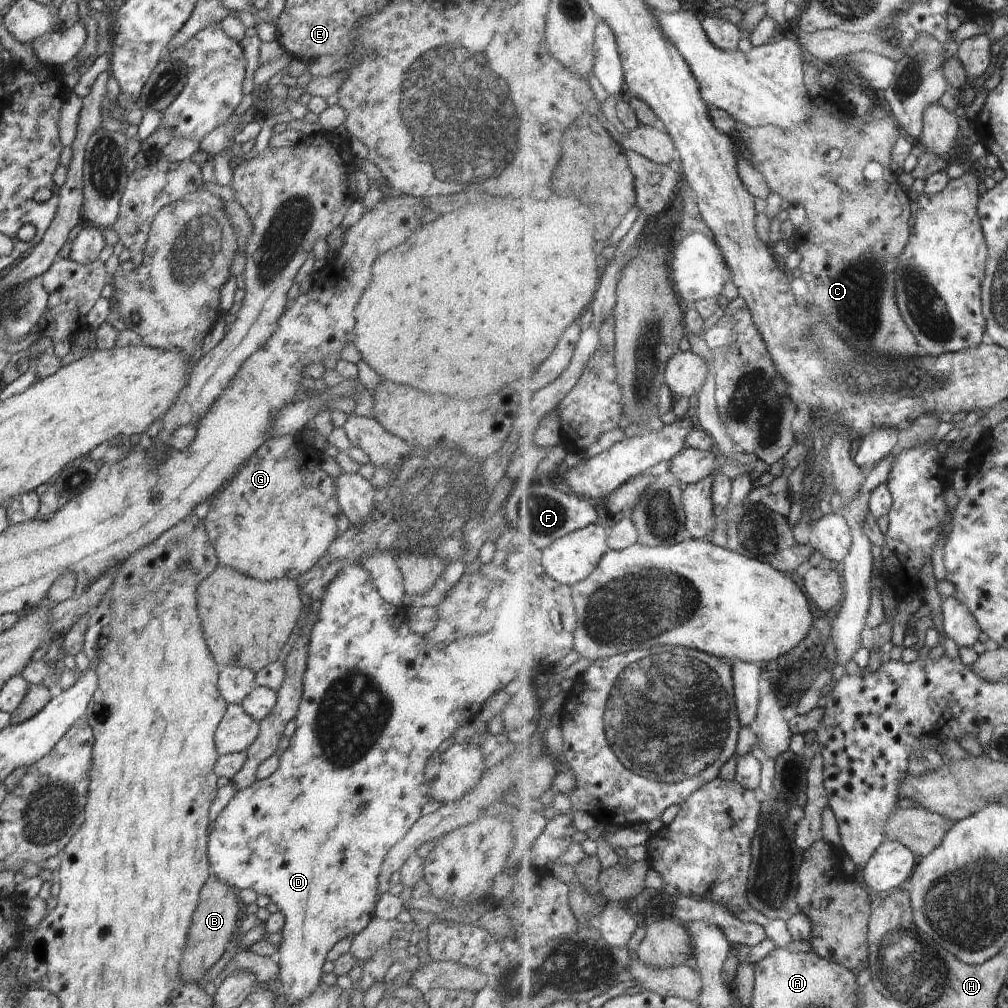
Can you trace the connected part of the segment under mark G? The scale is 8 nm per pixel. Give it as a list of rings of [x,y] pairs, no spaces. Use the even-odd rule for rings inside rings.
[[[288,434],[288,436],[278,436],[278,438],[271,438],[267,440],[245,463],[240,467],[240,470],[234,475],[232,480],[229,480],[225,484],[223,489],[218,494],[213,494],[208,500],[208,514],[204,520],[204,528],[210,540],[210,544],[214,546],[216,554],[219,558],[219,565],[226,566],[226,568],[236,568],[238,572],[244,572],[244,574],[250,574],[252,578],[258,578],[258,580],[276,580],[276,578],[282,578],[282,576],[290,576],[290,578],[298,578],[302,572],[306,574],[307,570],[310,570],[330,548],[330,544],[334,542],[336,538],[336,532],[338,530],[338,516],[341,512],[339,507],[336,488],[334,488],[334,480],[328,473],[321,469],[323,453],[315,450],[311,446],[301,445],[303,441],[299,439],[299,434]]]

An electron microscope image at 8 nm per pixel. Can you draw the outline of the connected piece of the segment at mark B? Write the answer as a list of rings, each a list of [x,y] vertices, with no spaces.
[[[210,875],[202,887],[198,906],[192,914],[190,928],[186,936],[186,950],[182,952],[180,960],[180,978],[182,982],[194,982],[198,984],[218,960],[222,957],[226,948],[229,946],[230,938],[238,927],[238,897],[237,890],[222,882],[216,876]]]

